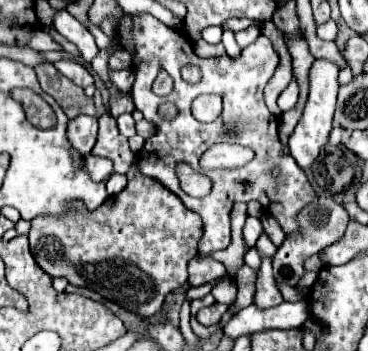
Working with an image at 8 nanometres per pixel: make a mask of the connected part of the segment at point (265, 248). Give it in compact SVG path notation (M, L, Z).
M265 232L259 236L259 240L257 240L257 244L255 244L255 246L257 246L257 250L261 252L261 256L273 256L273 254L275 254L275 250L277 250L277 248L275 248L275 244L269 240L269 236L267 236Z

